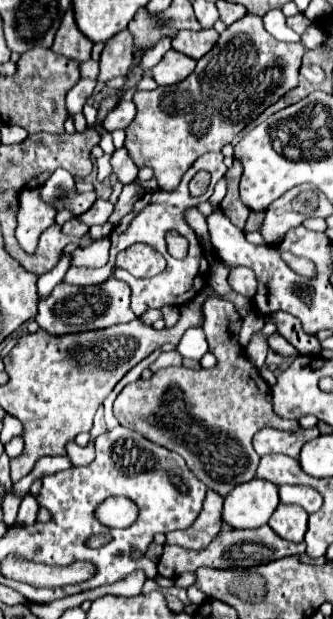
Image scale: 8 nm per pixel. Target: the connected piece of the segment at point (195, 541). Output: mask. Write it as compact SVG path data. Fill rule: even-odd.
M216 297L208 298L203 305L203 330L209 348L220 348L220 361L212 369L184 369L166 367L156 371L150 379L138 379L124 387L114 401L114 415L120 425L138 431L146 439L176 451L184 457L188 469L210 489L207 490L200 519L192 529L168 533L168 545L182 545L188 549L204 549L222 525L224 497L232 487L252 481L256 477L254 465L260 456L252 447L252 437L262 427L278 427L282 431L300 429L298 421L282 419L272 409L272 395L268 383L258 369L250 363L238 343L242 317L234 303ZM196 453L245 453L245 455L196 455Z

